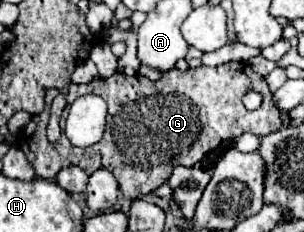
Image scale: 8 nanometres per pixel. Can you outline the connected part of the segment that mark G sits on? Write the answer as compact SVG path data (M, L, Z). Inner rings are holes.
M227 63L215 69L205 65L187 71L171 69L163 73L163 79L157 83L143 75L115 73L109 79L95 79L85 85L71 83L65 99L71 105L77 97L89 93L103 97L109 105L107 131L99 143L85 149L75 149L67 137L61 135L61 139L57 143L49 143L47 149L31 149L31 135L37 133L43 137L43 121L47 121L47 115L43 117L43 113L35 115L21 133L21 149L35 167L37 177L55 179L57 173L69 165L77 165L89 175L105 167L115 173L123 195L137 199L139 195L147 195L167 183L171 169L179 165L193 167L223 141L237 139L245 131L267 135L281 127L279 107L271 101L271 91L265 77L255 73L251 67L247 73L245 63ZM249 89L263 95L263 105L257 111L247 111L241 103Z

